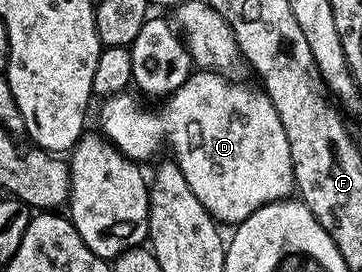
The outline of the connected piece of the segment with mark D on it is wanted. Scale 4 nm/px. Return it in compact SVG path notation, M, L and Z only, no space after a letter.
M198 69L189 75L189 79L175 93L164 99L162 106L165 107L158 114L140 106L132 98L132 93L116 94L100 103L100 133L138 164L145 164L156 152L157 146L169 142L173 149L172 157L179 164L183 176L187 176L191 192L199 196L199 204L207 208L209 215L221 224L242 222L251 216L251 212L267 204L286 201L295 190L291 144L287 140L287 132L283 132L283 124L264 89L245 84L241 80L224 78L214 70Z

